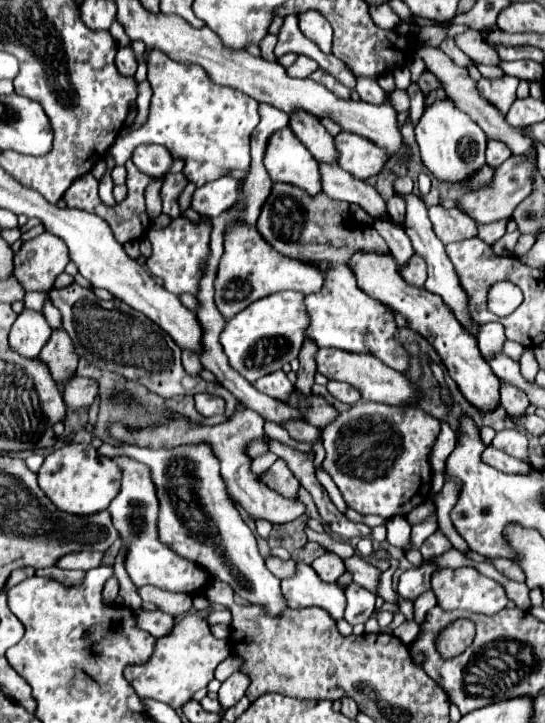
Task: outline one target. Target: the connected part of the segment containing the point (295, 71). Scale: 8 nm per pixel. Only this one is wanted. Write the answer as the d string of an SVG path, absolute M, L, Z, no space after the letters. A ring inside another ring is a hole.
M299 56L297 62L287 68L287 74L289 74L289 76L303 76L303 78L307 78L307 76L309 76L311 72L315 72L317 68L319 68L319 66L317 66L309 56Z

